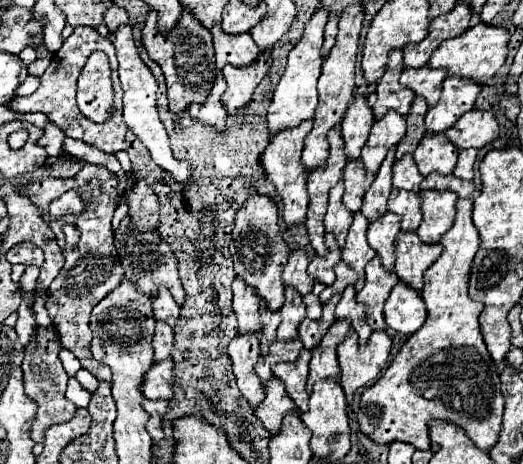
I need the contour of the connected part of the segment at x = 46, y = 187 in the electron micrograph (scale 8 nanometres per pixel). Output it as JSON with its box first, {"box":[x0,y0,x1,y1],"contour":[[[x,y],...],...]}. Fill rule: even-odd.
{"box":[20,164,124,376],"contour":[[[86,164],[84,168],[68,180],[58,180],[58,178],[42,178],[42,180],[32,180],[26,186],[20,188],[22,194],[30,198],[32,204],[36,204],[42,210],[42,218],[46,218],[48,226],[54,230],[58,246],[64,248],[66,264],[60,270],[60,274],[54,278],[54,282],[48,288],[48,300],[46,300],[46,310],[52,320],[58,322],[58,334],[62,340],[62,346],[70,350],[82,364],[84,370],[88,370],[92,376],[96,376],[96,360],[90,354],[90,342],[92,342],[92,332],[88,328],[88,318],[92,308],[106,296],[110,294],[120,280],[124,278],[124,270],[120,266],[118,252],[112,242],[112,214],[118,204],[118,192],[116,192],[118,180],[112,172],[108,172],[104,166],[96,164]],[[66,190],[76,190],[84,200],[90,200],[84,204],[84,212],[72,214],[72,216],[62,216],[62,218],[50,218],[48,216],[48,206],[52,200],[60,198]],[[62,224],[72,224],[80,232],[80,240],[76,248],[68,248],[64,242],[64,232],[60,230]]]}

